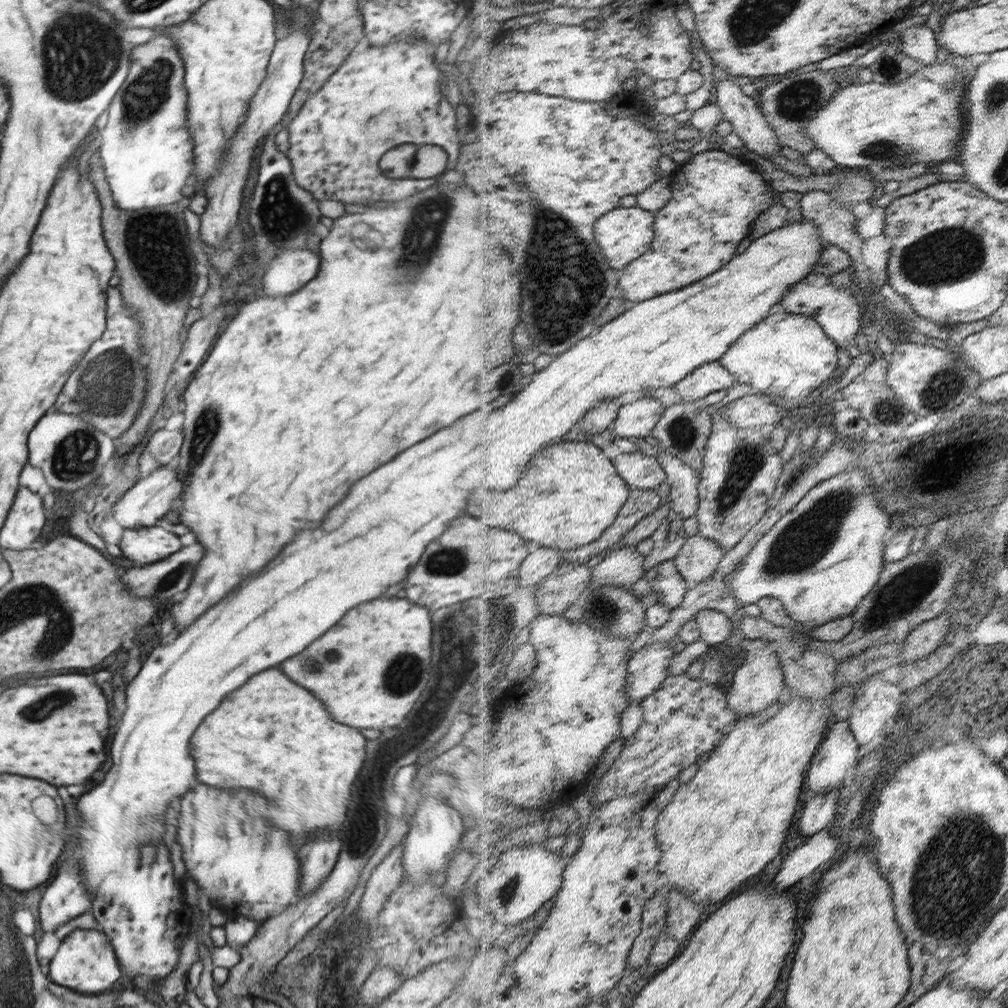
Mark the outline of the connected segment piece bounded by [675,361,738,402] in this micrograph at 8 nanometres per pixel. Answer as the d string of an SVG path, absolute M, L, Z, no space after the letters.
M713 361L704 364L698 371L682 380L677 385L680 402L704 400L708 394L735 387L738 378L721 362Z

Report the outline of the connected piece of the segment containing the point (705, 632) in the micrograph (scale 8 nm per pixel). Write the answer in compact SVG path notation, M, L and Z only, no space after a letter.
M706 608L697 620L702 629L702 638L711 645L726 643L734 631L735 618L723 610Z

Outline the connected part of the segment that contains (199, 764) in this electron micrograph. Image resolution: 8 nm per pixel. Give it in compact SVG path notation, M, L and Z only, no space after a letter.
M272 667L264 672L258 672L256 676L248 679L242 688L238 688L238 692L232 692L226 700L222 700L222 704L214 712L210 712L210 716L206 716L206 720L202 720L202 723L194 730L193 736L190 737L190 756L193 756L196 764L198 783L230 790L248 788L248 790L258 793L262 799L266 799L270 803L270 818L266 818L266 820L272 820L272 824L276 824L278 828L282 828L290 834L292 844L297 847L305 844L305 840L315 832L337 832L339 836L342 836L341 827L346 819L346 803L351 797L352 784L365 761L366 752L364 750L366 750L366 738L360 733L359 728L334 721L330 716L330 711L326 710L326 705L312 691L289 679L278 668Z

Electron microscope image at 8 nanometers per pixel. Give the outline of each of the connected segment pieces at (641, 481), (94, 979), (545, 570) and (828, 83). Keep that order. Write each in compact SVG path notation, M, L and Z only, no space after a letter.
M642 450L622 453L613 458L617 474L620 474L630 489L659 489L666 482L666 470L658 457L649 455Z
M76 929L68 933L49 963L49 978L52 982L90 995L109 992L120 976L122 972L115 951L100 929Z
M540 546L522 564L520 587L544 583L568 555L560 547Z
M816 69L765 84L761 92L761 106L776 130L781 144L807 155L816 147L816 141L809 136L810 120L822 108L826 108L841 89L840 82L836 80L836 70Z

